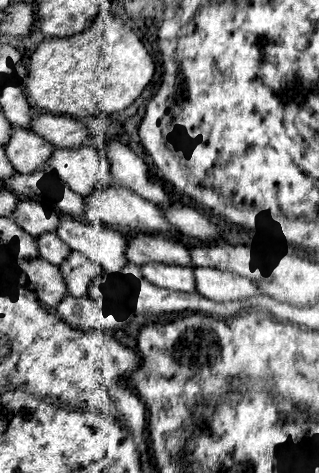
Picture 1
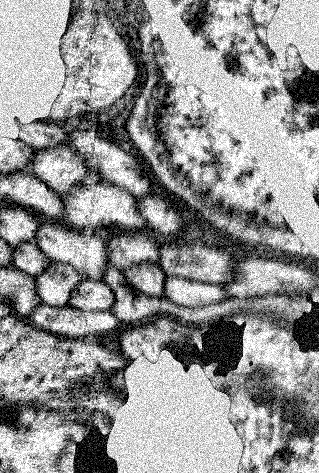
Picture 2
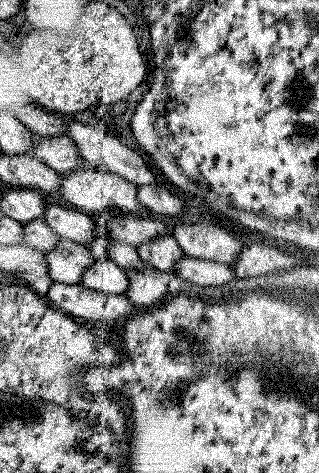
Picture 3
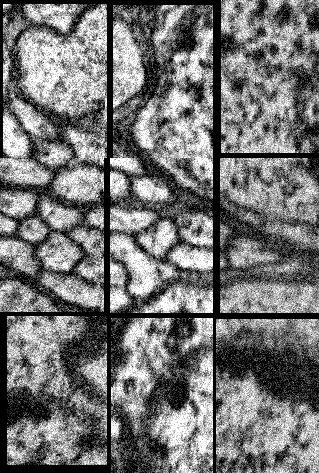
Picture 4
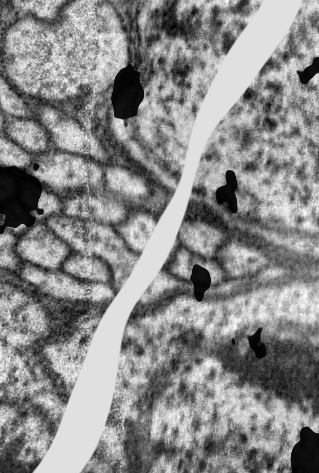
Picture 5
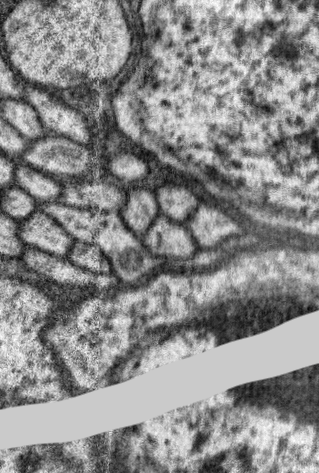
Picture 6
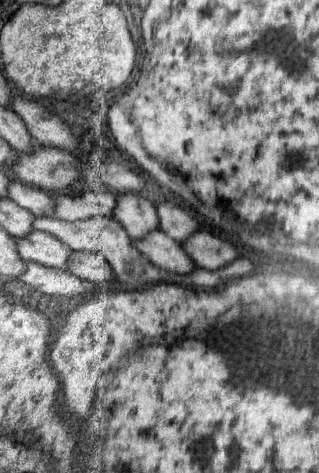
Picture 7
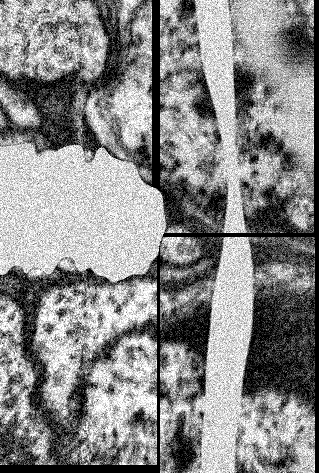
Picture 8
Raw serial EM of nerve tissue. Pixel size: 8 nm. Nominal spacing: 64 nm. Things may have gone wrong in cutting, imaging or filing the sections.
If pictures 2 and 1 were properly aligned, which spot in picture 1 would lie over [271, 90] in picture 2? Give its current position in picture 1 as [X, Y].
[259, 97]

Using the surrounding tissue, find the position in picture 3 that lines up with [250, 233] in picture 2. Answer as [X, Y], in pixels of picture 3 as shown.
[262, 222]

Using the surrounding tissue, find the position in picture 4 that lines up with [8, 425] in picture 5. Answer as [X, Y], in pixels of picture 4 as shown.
[30, 428]

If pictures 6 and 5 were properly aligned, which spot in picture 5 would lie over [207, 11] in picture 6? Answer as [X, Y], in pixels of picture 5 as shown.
[196, 21]

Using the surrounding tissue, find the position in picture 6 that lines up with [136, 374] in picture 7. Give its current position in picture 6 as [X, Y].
[135, 358]

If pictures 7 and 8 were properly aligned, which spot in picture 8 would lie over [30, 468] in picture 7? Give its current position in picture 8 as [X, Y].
[16, 456]

